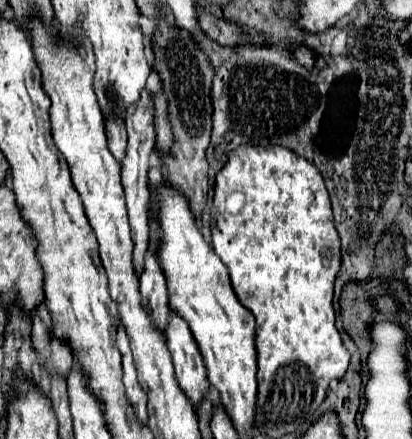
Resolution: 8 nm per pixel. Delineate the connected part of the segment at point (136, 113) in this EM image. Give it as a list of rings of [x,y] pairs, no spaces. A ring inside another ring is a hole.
[[[143,90],[141,100],[127,110],[125,124],[127,124],[127,134],[129,134],[129,146],[127,146],[125,164],[121,164],[121,180],[123,180],[123,188],[125,188],[125,198],[127,198],[131,236],[133,236],[133,242],[135,242],[135,250],[133,250],[135,268],[137,268],[137,272],[141,272],[143,270],[143,256],[145,256],[145,250],[147,250],[147,232],[149,232],[147,170],[149,170],[149,154],[153,152],[153,144],[155,144],[155,134],[153,134],[153,104],[149,100],[149,92],[147,90]]]

